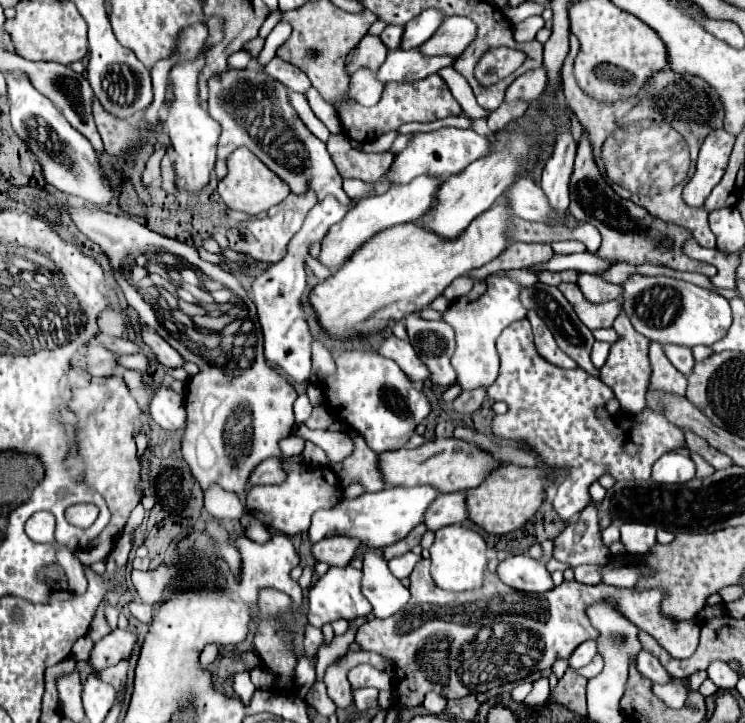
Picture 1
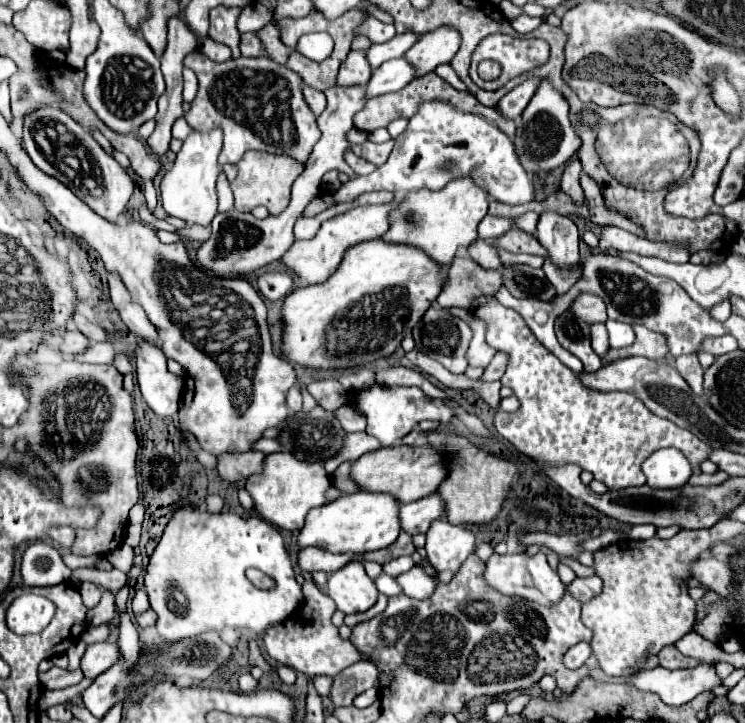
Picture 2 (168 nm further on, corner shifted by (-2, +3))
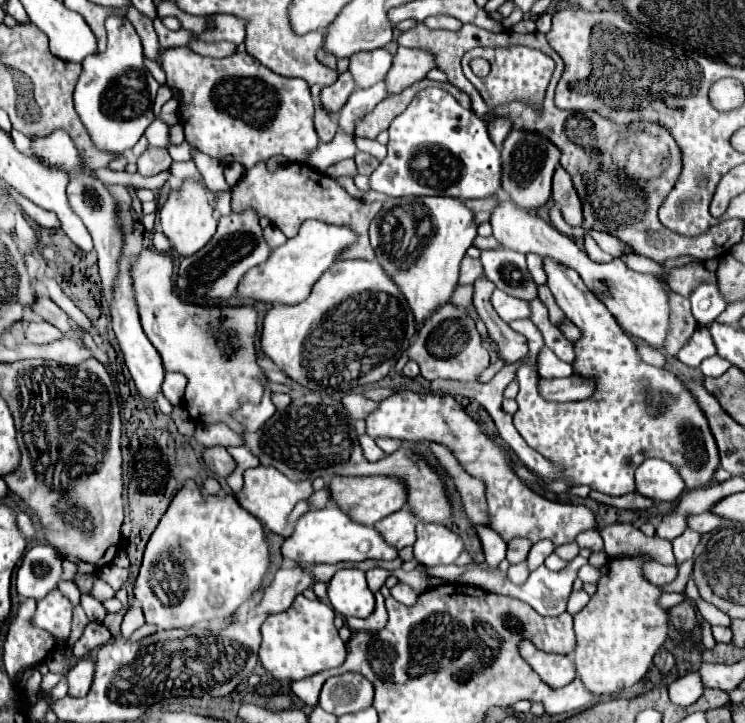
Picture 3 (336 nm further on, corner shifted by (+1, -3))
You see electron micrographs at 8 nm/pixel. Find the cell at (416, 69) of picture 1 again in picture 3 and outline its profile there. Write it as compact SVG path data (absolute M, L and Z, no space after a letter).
M378 82L370 88L354 90L338 116L338 126L342 128L342 132L348 136L354 136L356 122L362 120L384 98L386 98L386 84L384 82Z

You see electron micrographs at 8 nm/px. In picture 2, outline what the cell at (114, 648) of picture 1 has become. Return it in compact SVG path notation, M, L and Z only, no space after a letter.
M115 642L89 644L81 658L81 670L87 678L97 678L101 672L111 668L117 660L119 660L119 646Z

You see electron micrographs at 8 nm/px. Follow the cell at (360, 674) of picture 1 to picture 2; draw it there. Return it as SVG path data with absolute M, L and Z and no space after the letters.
M361 660L343 670L343 674L339 674L339 678L333 680L329 698L333 700L335 706L351 706L353 698L371 688L375 680L377 680L377 668L373 666L373 662Z

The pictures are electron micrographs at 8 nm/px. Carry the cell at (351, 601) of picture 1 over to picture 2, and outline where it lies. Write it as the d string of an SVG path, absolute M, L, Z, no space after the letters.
M351 560L339 572L329 574L327 596L337 604L337 610L345 614L365 612L377 602L375 584L359 560Z

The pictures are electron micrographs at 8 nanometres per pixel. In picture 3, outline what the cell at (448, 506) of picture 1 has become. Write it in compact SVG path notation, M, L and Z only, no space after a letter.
M402 508L402 510L390 514L386 520L376 522L374 528L386 540L386 544L394 546L396 550L400 550L404 546L412 546L416 540L414 516L408 512L408 508Z

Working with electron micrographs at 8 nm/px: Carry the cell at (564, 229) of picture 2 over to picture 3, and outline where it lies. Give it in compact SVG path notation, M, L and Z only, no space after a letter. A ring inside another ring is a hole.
M552 260L544 262L548 288L552 290L556 304L564 310L566 318L582 330L582 336L574 342L574 372L584 378L592 378L596 388L586 400L566 404L548 402L538 394L538 374L528 366L522 366L516 372L520 392L514 426L526 444L556 464L560 468L560 480L570 488L586 484L592 490L600 490L610 496L634 492L634 470L646 458L662 458L670 462L682 476L688 490L712 484L714 472L720 466L718 446L710 432L706 414L686 384L666 368L656 368L640 360L636 344L628 334L622 334L624 330L616 324L616 318L582 284L580 276L572 268L564 268ZM666 388L676 388L680 392L674 396L668 394Z

